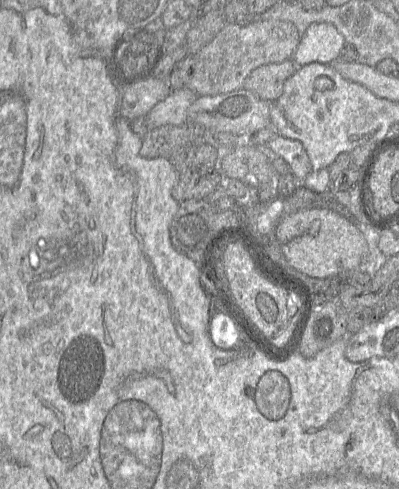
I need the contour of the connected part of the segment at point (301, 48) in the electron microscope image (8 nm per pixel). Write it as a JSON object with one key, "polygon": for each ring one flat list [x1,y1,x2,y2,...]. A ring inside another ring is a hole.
{"polygon":[[315,22,300,36,292,60,297,66,312,62,331,64,339,57,344,44,344,37,333,24]]}

